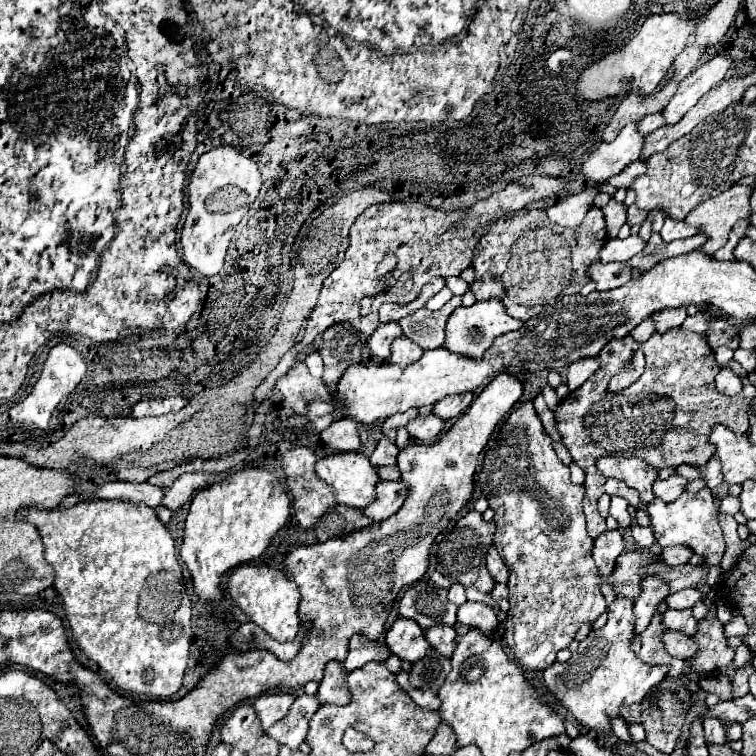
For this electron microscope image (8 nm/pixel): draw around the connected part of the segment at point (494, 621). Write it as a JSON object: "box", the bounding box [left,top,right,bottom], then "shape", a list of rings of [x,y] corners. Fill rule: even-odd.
{"box":[458,601,498,633],"shape":[[[466,601],[464,605],[458,607],[458,623],[476,627],[482,633],[490,633],[498,627],[498,617],[496,617],[496,611],[488,605]]]}

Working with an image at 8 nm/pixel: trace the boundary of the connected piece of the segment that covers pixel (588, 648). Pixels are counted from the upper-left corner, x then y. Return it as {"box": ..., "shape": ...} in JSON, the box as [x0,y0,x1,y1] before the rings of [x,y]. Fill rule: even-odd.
{"box":[540,599,668,735],"shape":[[[616,599],[612,605],[608,605],[608,621],[602,629],[590,633],[584,641],[580,641],[578,649],[572,653],[572,657],[566,663],[552,663],[542,671],[540,681],[552,693],[560,705],[568,709],[568,713],[574,715],[574,719],[586,727],[586,731],[594,731],[596,735],[610,735],[612,725],[610,721],[614,717],[620,717],[620,707],[622,705],[634,705],[640,703],[646,693],[658,685],[664,677],[668,667],[658,667],[658,665],[644,665],[636,659],[636,655],[630,649],[630,641],[634,637],[634,615],[632,615],[632,599]]]}

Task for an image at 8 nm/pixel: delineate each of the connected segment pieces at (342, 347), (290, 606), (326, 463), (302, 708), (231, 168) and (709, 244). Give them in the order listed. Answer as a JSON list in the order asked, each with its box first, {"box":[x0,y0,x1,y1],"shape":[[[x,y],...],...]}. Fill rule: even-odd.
[{"box":[318,323,364,389],"shape":[[[336,323],[322,333],[318,341],[318,353],[324,359],[322,379],[328,389],[336,387],[342,371],[362,361],[362,347],[364,341],[350,323]]]},{"box":[226,565,300,641],"shape":[[[240,565],[228,575],[226,589],[234,599],[234,603],[248,615],[248,619],[258,627],[262,627],[272,639],[290,641],[296,637],[300,629],[298,619],[300,589],[294,581],[286,579],[282,571],[266,565]]]},{"box":[316,453,380,509],"shape":[[[334,453],[316,461],[318,479],[326,481],[340,505],[364,509],[376,497],[374,485],[380,481],[376,469],[362,453]]]},{"box":[266,695,320,751],"shape":[[[300,695],[294,701],[294,705],[290,707],[288,715],[284,719],[280,719],[276,725],[272,725],[266,731],[266,735],[276,739],[280,745],[296,751],[300,747],[300,743],[306,739],[308,721],[316,713],[318,707],[320,707],[320,701],[314,695]]]},{"box":[180,145,262,277],"shape":[[[218,145],[198,159],[198,165],[194,167],[186,187],[188,215],[180,237],[182,257],[190,269],[204,277],[212,277],[222,269],[234,229],[254,203],[260,185],[262,177],[258,165],[252,159],[240,155],[232,145]]]},{"box":[684,185,750,255],"shape":[[[734,185],[720,195],[702,201],[690,215],[686,215],[684,223],[698,227],[698,233],[706,235],[706,243],[696,251],[714,255],[726,241],[732,225],[738,219],[748,219],[750,215],[750,187]]]}]

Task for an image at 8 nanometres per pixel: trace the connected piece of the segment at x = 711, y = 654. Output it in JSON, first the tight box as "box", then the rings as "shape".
{"box":[688,621,734,675],"shape":[[[698,621],[698,633],[692,637],[698,643],[698,651],[694,653],[694,659],[688,659],[690,669],[696,675],[706,675],[714,669],[726,667],[732,657],[734,649],[726,645],[722,623],[716,621]]]}

